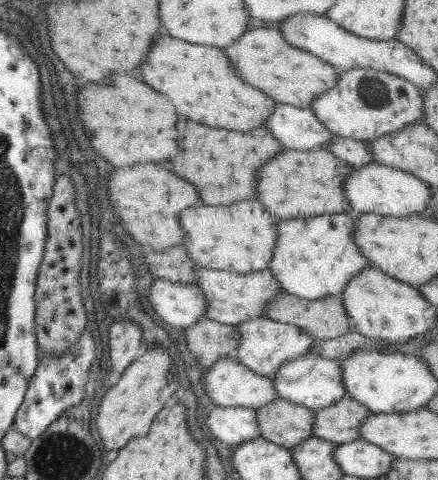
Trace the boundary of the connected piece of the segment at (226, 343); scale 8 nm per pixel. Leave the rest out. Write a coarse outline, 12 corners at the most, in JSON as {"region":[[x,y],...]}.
{"region":[[207,317],[181,330],[205,369],[241,344],[234,326]]}

